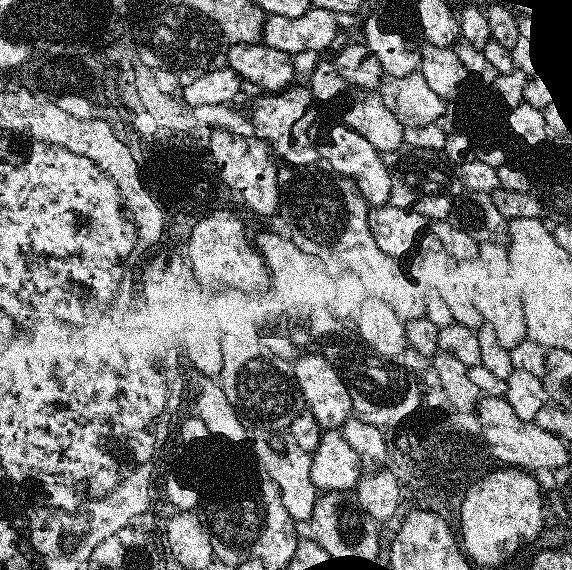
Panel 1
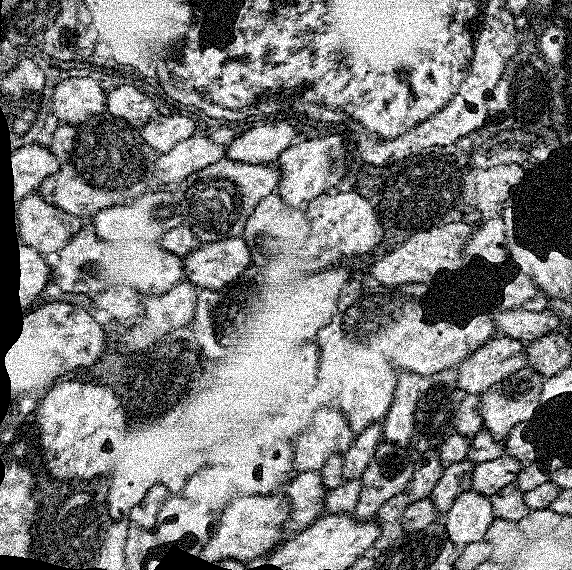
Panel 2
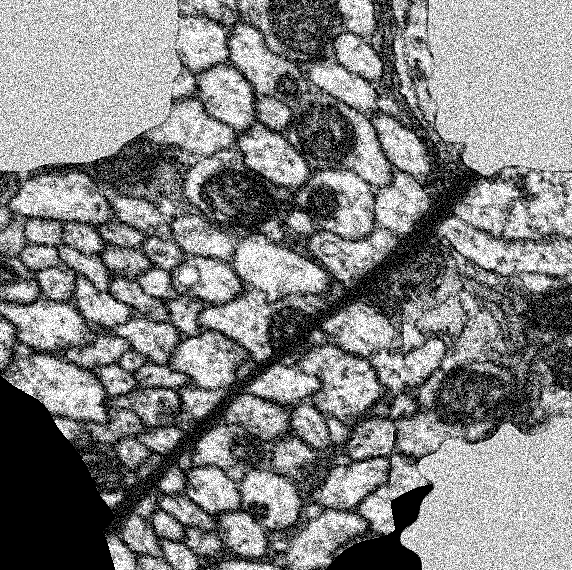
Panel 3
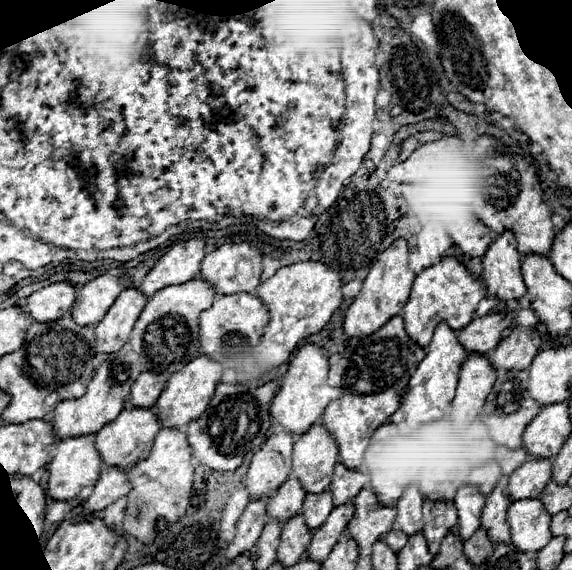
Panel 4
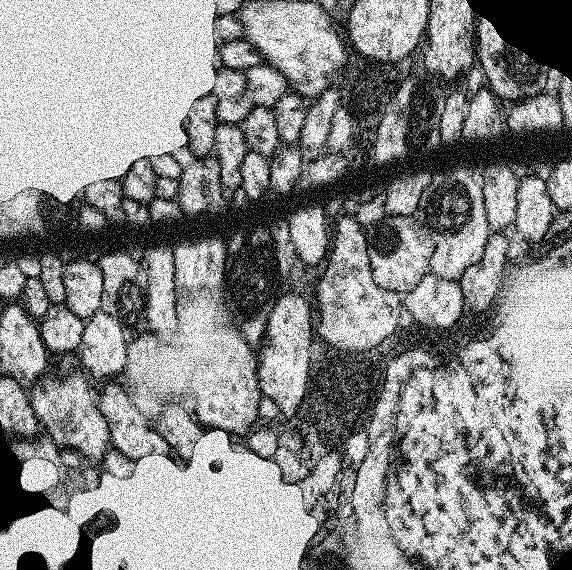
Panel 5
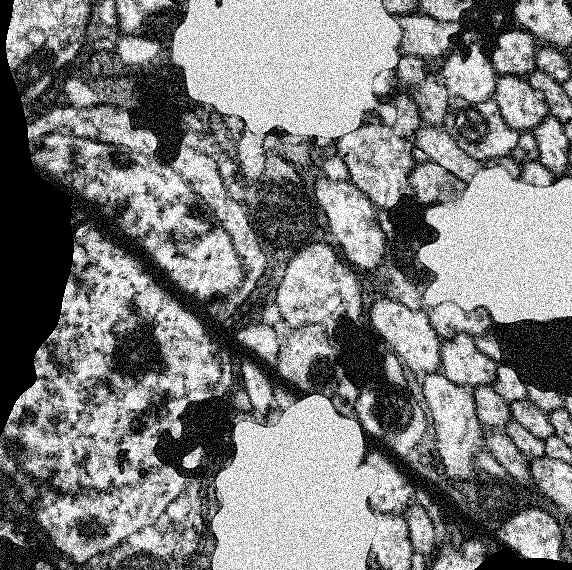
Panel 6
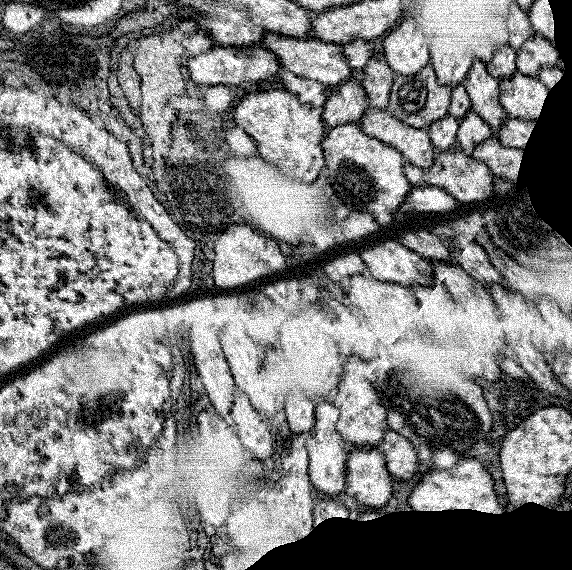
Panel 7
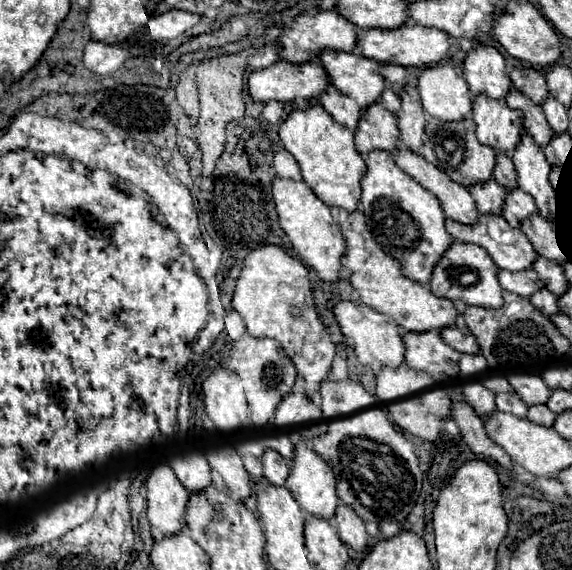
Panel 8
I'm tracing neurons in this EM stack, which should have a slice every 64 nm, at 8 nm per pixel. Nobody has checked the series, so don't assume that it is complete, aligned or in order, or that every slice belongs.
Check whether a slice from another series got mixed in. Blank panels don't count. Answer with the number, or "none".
none

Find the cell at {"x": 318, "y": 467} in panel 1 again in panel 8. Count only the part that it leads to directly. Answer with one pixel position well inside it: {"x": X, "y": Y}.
{"x": 313, "y": 482}

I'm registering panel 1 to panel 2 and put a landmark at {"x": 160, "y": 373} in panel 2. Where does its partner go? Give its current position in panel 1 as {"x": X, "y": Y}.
{"x": 441, "y": 458}

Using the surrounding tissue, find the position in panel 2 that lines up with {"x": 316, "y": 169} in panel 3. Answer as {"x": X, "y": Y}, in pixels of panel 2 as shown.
{"x": 234, "y": 234}

